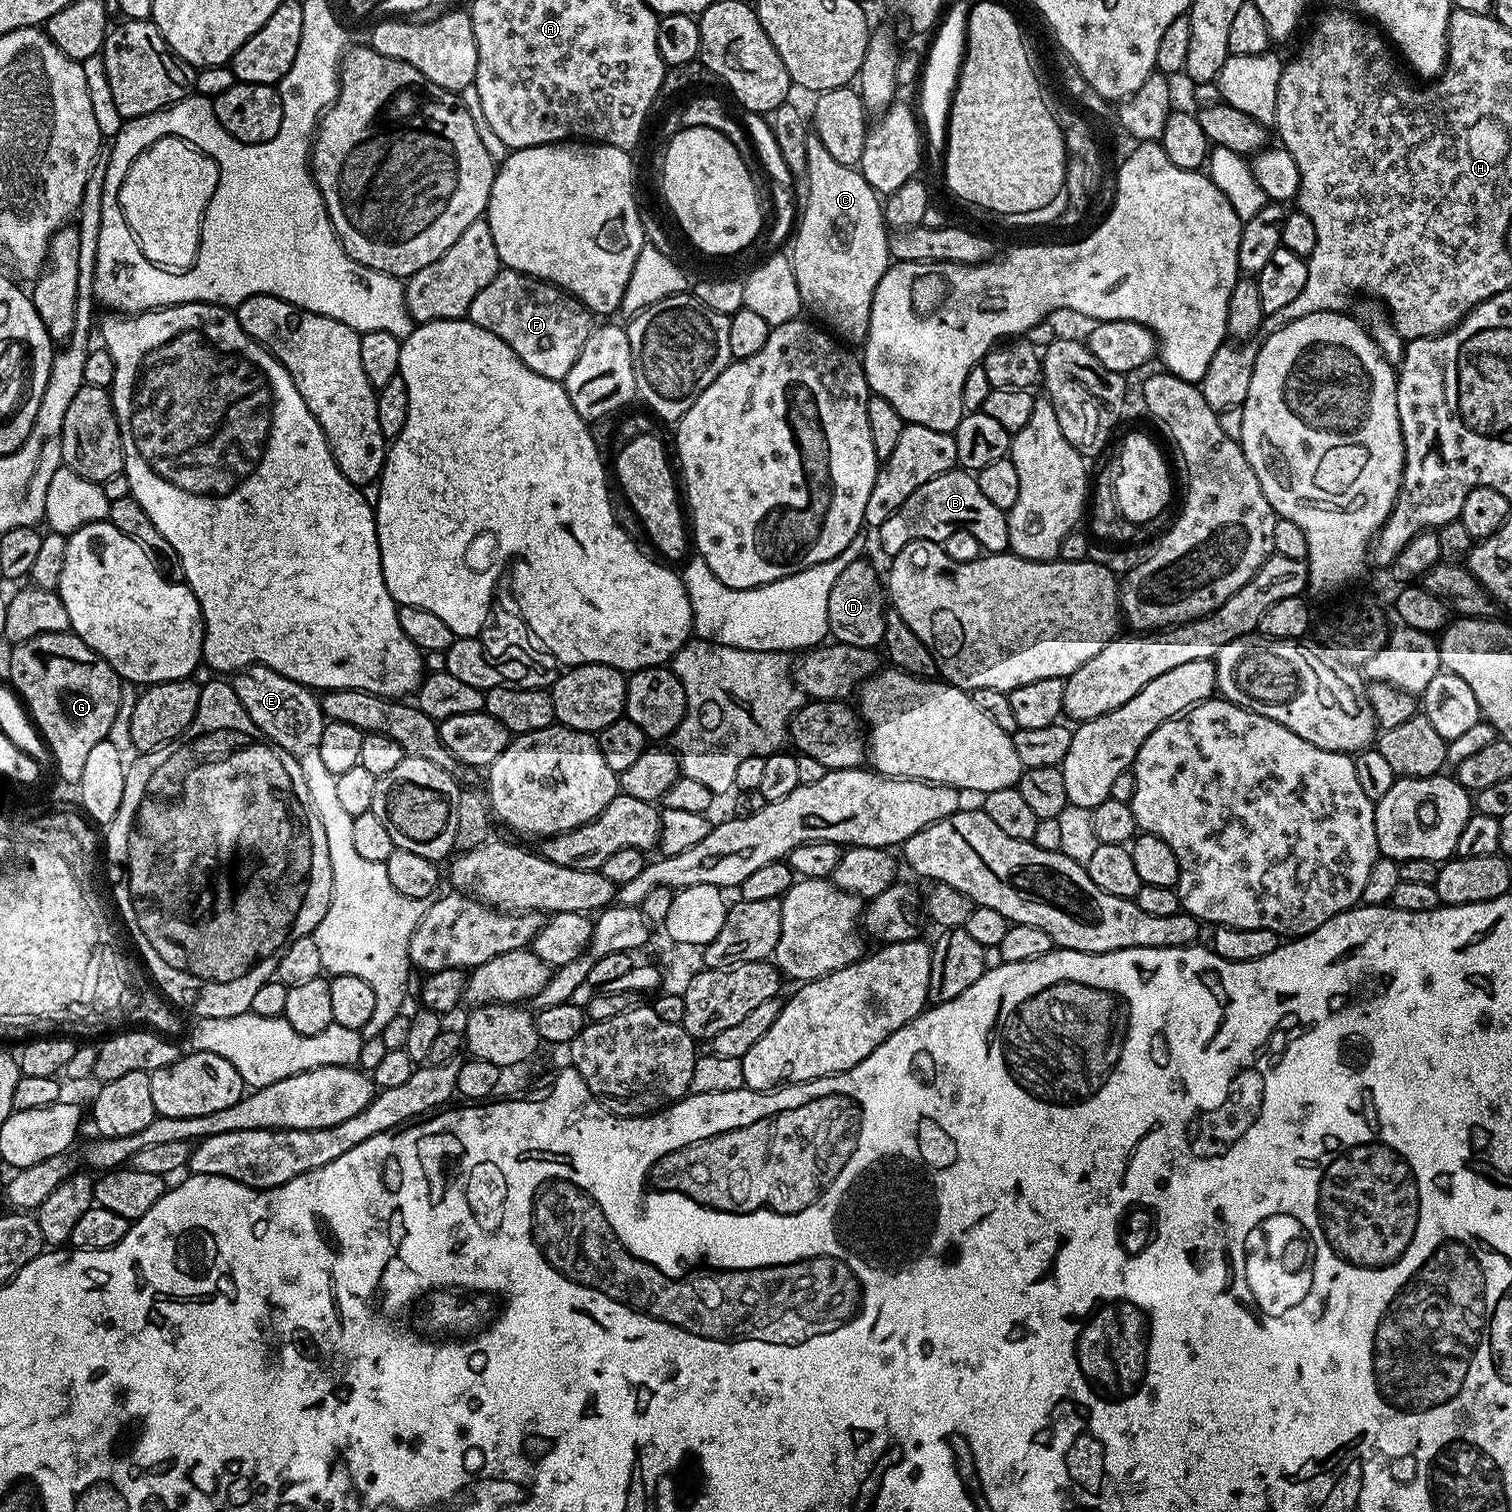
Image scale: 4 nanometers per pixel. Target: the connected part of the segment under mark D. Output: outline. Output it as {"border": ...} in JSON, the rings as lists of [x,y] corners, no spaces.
{"border":[[[861,558],[850,562],[850,566],[846,566],[842,574],[838,574],[834,590],[830,590],[828,630],[831,639],[837,644],[875,649],[884,639],[886,588],[882,583],[881,573],[879,576],[875,566],[866,561],[867,559]]]}

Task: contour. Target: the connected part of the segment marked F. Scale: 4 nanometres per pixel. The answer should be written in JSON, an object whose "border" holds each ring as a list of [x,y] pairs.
{"border":[[[511,270],[500,271],[494,282],[478,293],[478,298],[470,302],[467,319],[482,326],[482,330],[490,330],[490,334],[498,334],[530,370],[559,381],[578,362],[578,354],[582,354],[582,346],[586,346],[586,338],[594,327],[593,313],[569,292]]]}

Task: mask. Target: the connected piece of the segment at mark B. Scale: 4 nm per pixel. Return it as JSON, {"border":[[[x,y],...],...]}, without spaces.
{"border":[[[953,470],[926,482],[882,526],[878,529],[880,544],[888,551],[889,557],[894,557],[902,551],[907,544],[915,540],[935,540],[948,542],[959,528],[965,528],[978,543],[984,547],[988,554],[1009,551],[1008,547],[1008,518],[1005,512],[998,510],[978,490],[975,475],[964,470]]]}

